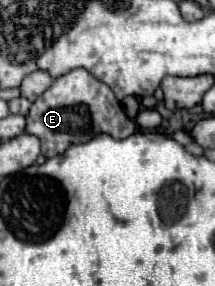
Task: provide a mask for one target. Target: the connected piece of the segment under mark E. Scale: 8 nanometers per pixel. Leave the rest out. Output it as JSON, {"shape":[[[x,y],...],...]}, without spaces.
{"shape":[[[73,69],[53,81],[53,85],[31,105],[27,115],[27,133],[41,139],[43,155],[55,157],[69,145],[89,141],[99,133],[107,133],[115,139],[125,139],[135,133],[135,121],[129,119],[115,99],[109,85],[95,79],[87,69]]]}

